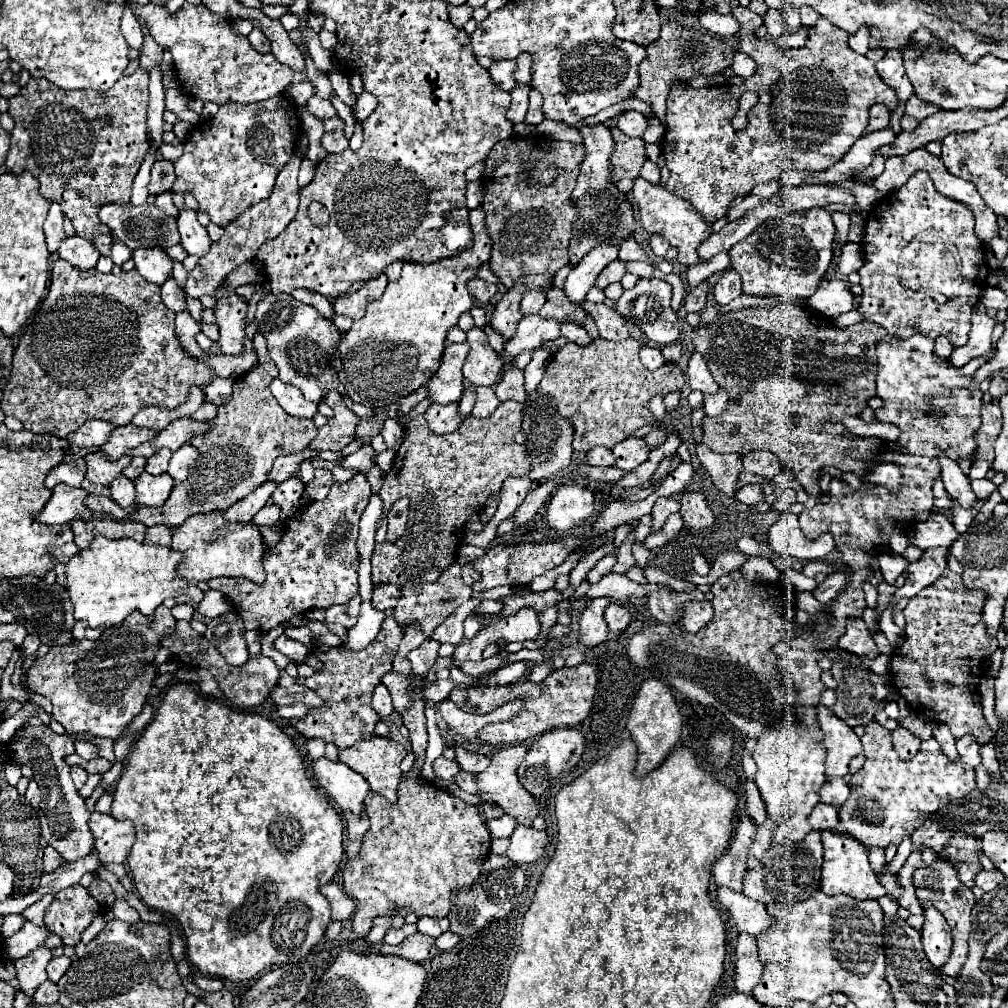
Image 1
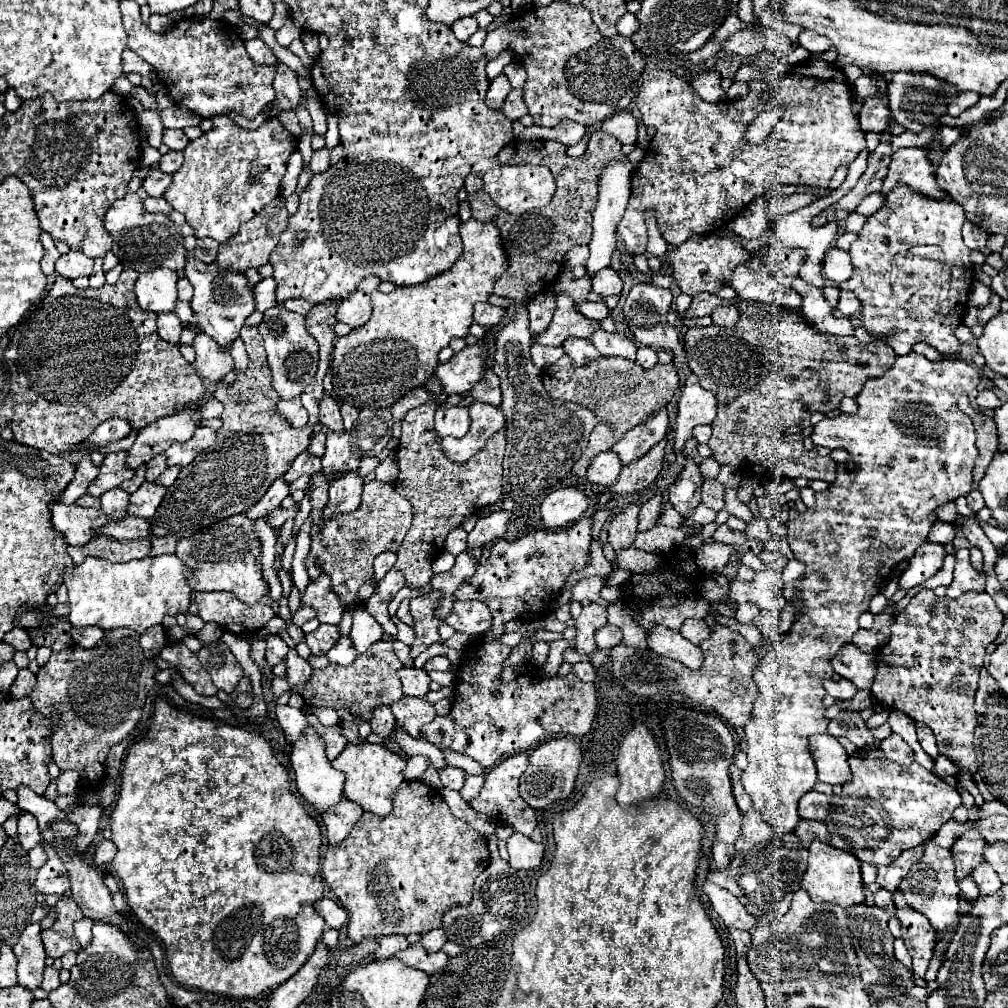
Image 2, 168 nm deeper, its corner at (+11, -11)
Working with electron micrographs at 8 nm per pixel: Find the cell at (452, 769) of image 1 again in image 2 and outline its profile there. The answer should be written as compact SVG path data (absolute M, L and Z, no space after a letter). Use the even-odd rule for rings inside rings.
M448 765L448 767L440 769L438 773L440 773L440 781L442 781L444 787L448 787L452 791L460 791L460 787L464 783L464 777L466 777L466 773L462 769L456 769L456 767Z

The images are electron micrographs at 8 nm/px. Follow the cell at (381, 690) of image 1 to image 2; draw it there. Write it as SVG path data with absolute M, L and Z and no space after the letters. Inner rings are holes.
M380 705L374 709L372 719L370 719L370 727L382 739L386 739L394 731L394 715L388 705Z

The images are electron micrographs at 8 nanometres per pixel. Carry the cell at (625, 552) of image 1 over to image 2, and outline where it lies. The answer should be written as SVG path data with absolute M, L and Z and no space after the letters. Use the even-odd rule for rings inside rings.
M630 505L628 509L624 509L620 515L616 515L610 521L610 529L608 529L608 543L612 545L614 551L626 549L632 545L634 537L636 537L636 525L638 525L638 511L640 505Z

